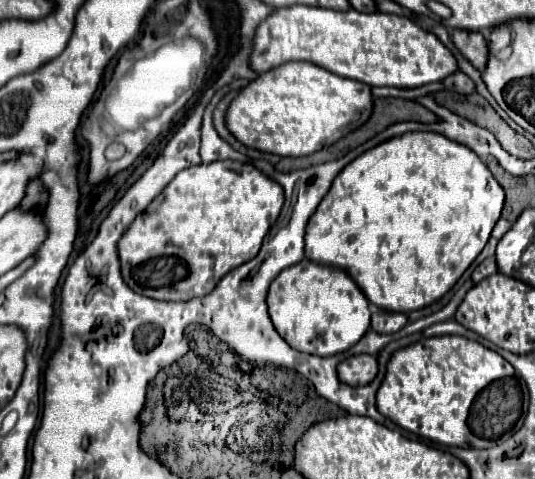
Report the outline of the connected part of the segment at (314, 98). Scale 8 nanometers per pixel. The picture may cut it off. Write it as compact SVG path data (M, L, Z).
M290 61L260 73L232 99L226 129L246 147L280 157L304 157L368 121L372 113L370 87L338 77L318 65Z

